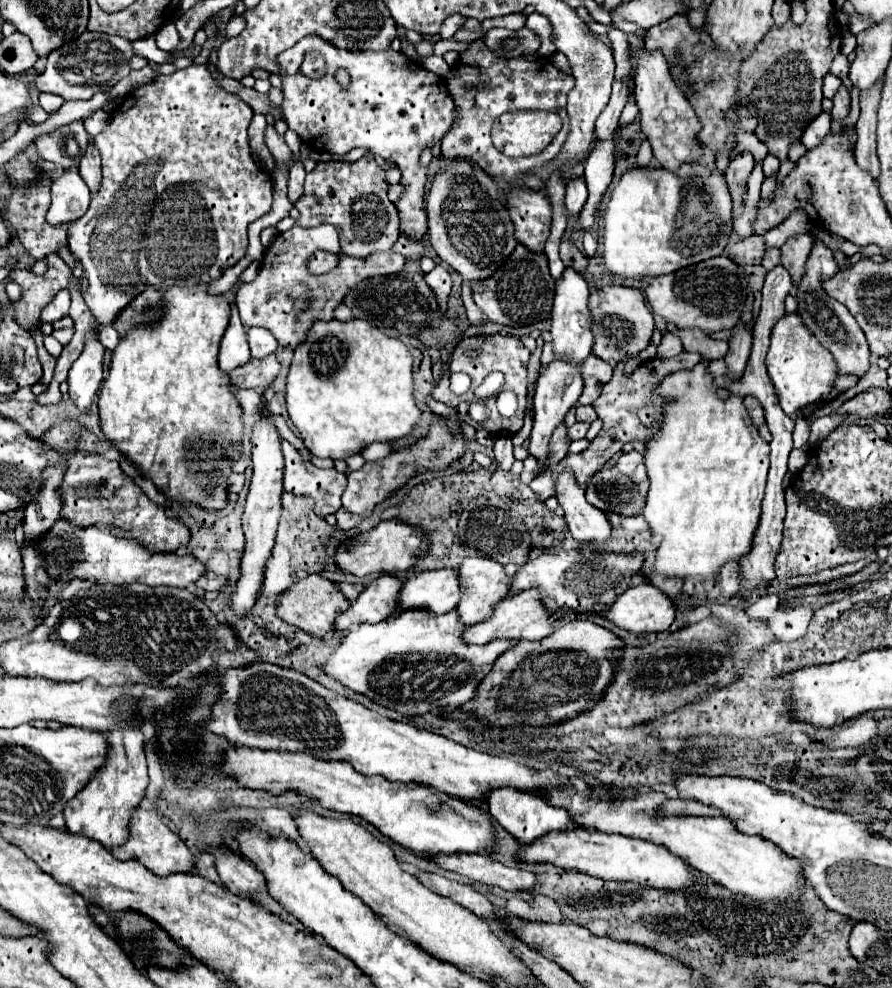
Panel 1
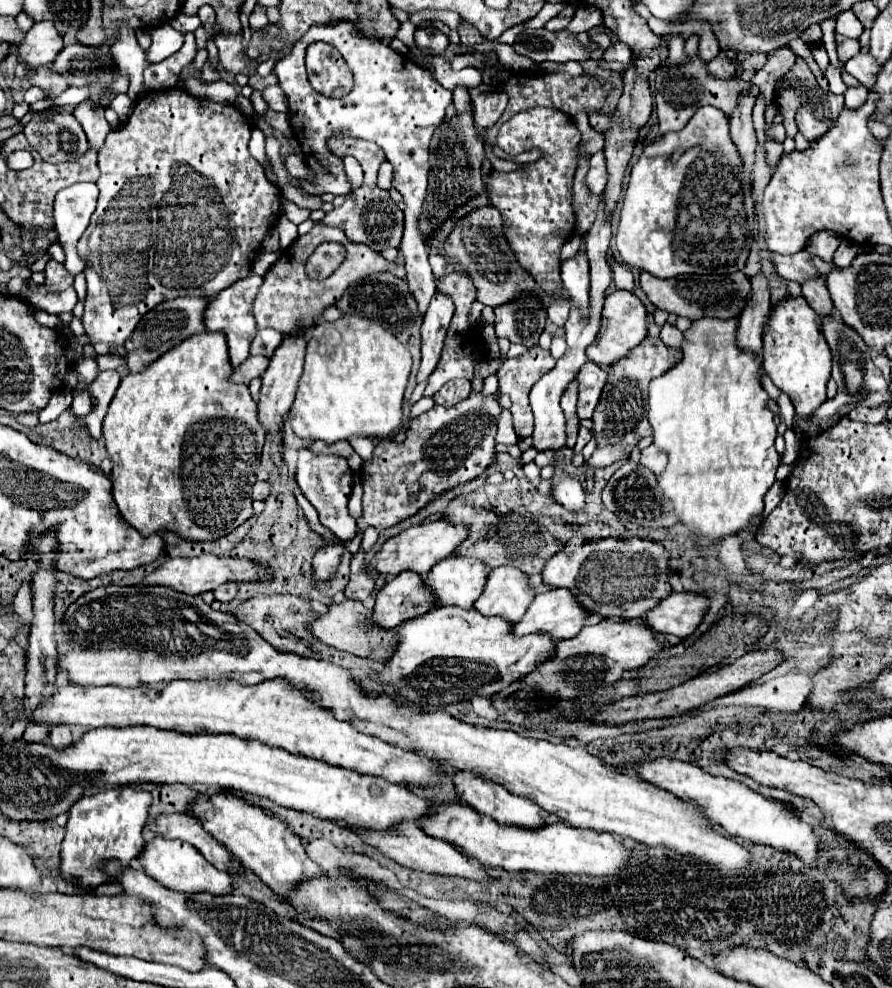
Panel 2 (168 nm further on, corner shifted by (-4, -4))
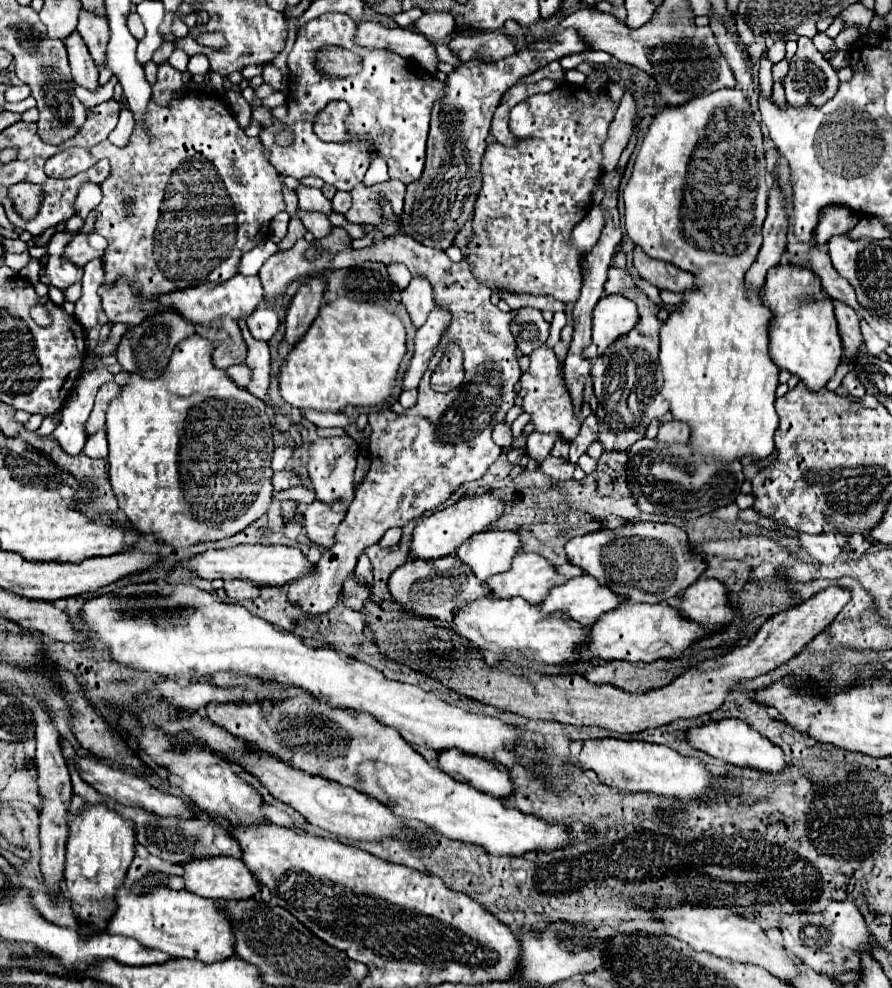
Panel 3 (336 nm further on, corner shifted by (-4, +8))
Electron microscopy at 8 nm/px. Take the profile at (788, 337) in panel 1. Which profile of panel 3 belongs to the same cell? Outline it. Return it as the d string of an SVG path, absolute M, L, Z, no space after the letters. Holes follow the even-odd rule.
M773 266L763 286L763 298L775 314L769 330L769 352L773 362L781 370L797 374L809 390L821 390L841 364L843 344L837 332L839 328L831 308L831 298L823 286L819 286L819 278L815 278L815 274L805 266Z

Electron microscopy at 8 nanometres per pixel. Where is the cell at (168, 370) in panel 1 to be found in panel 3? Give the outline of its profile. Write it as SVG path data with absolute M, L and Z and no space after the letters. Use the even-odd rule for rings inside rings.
M197 334L185 338L175 348L175 352L169 360L169 366L161 378L145 380L141 376L129 376L129 384L121 388L119 398L115 398L107 410L109 478L111 478L113 494L119 502L119 508L127 514L131 526L139 534L155 534L157 542L163 542L163 544L169 544L175 548L187 548L187 546L195 546L199 542L215 542L215 540L223 540L223 538L239 534L241 530L245 530L249 524L253 524L257 518L261 518L269 510L271 498L273 498L271 458L273 458L275 444L273 444L273 428L271 428L271 422L267 416L267 406L259 398L249 394L247 390L237 388L237 384L233 380L229 380L223 370L217 370L211 364L211 352L213 352L213 346L209 340L205 340Z

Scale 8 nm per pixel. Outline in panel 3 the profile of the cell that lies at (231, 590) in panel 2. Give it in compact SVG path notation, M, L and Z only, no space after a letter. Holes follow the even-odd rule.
M231 580L225 582L225 592L233 600L253 600L259 596L259 588L247 580Z

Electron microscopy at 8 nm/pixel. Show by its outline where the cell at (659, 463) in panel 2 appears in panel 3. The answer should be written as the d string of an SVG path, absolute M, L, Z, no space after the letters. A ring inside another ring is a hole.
M671 420L661 426L657 440L661 440L661 442L687 442L689 436L691 436L691 428L687 426L687 422Z

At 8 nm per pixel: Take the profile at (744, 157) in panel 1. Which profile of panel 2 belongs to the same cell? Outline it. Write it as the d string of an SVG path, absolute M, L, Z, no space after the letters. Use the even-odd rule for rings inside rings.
M741 92L739 94L739 106L735 108L735 112L729 118L731 140L737 146L739 156L741 156L745 166L749 166L755 160L755 148L757 148L755 128L753 128L753 122L751 122L753 104L755 104L755 98L753 96L745 96Z

